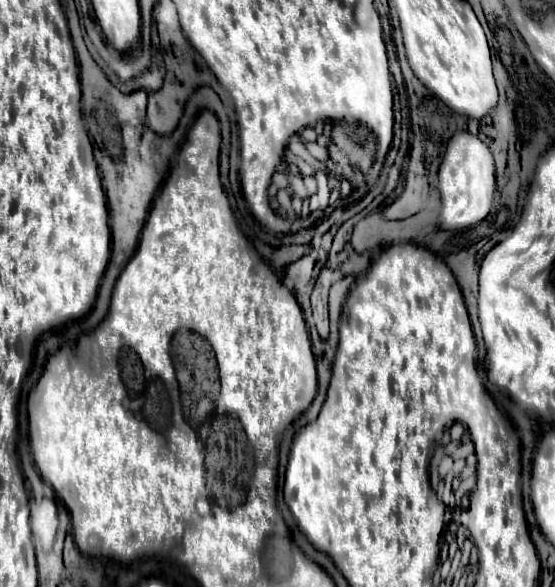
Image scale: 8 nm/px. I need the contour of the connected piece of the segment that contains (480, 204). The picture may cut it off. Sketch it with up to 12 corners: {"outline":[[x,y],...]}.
{"outline":[[466,131],[438,171],[438,227],[458,231],[492,211],[490,149]]}

